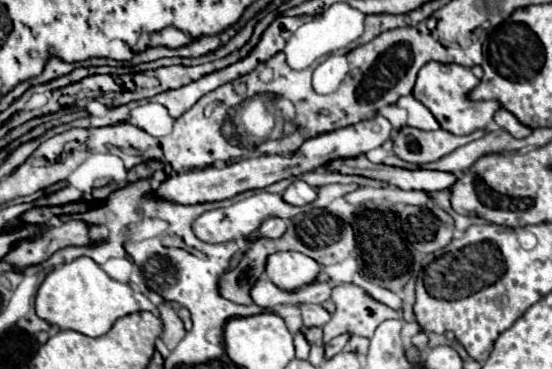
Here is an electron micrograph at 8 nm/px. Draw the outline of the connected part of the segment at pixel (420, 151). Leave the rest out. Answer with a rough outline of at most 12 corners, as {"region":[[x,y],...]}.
{"region":[[403,127],[393,141],[401,159],[423,163],[481,139],[485,129],[453,135]]}

